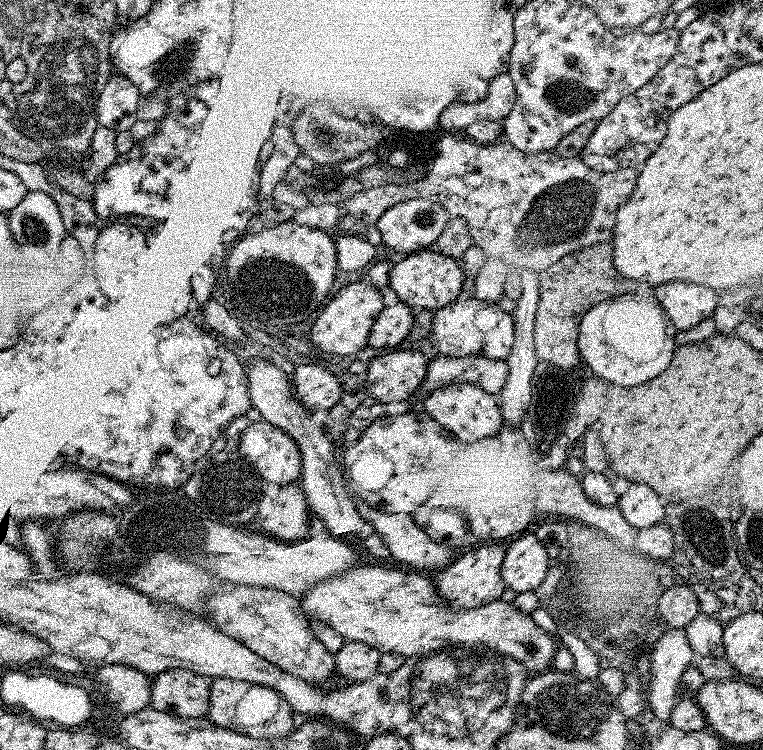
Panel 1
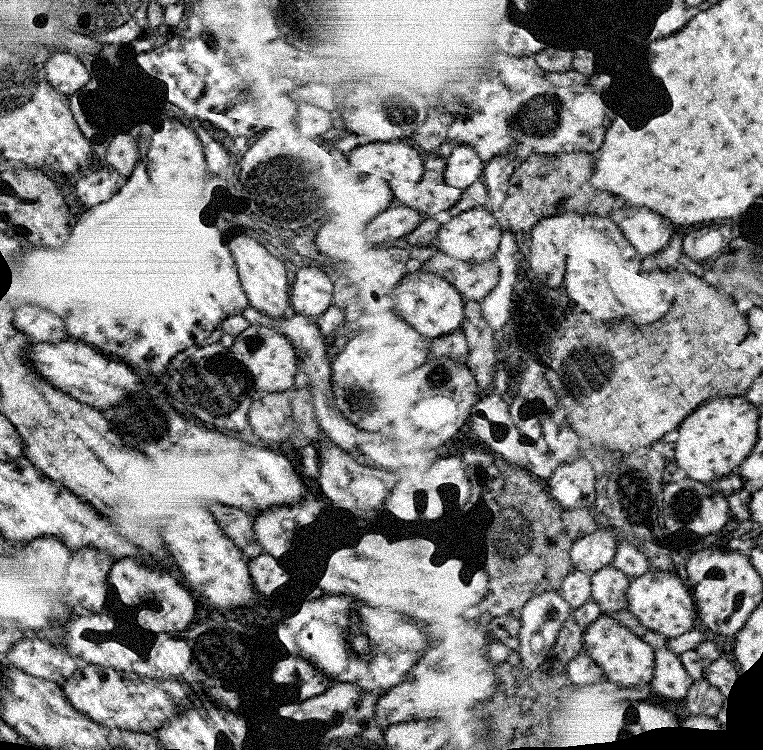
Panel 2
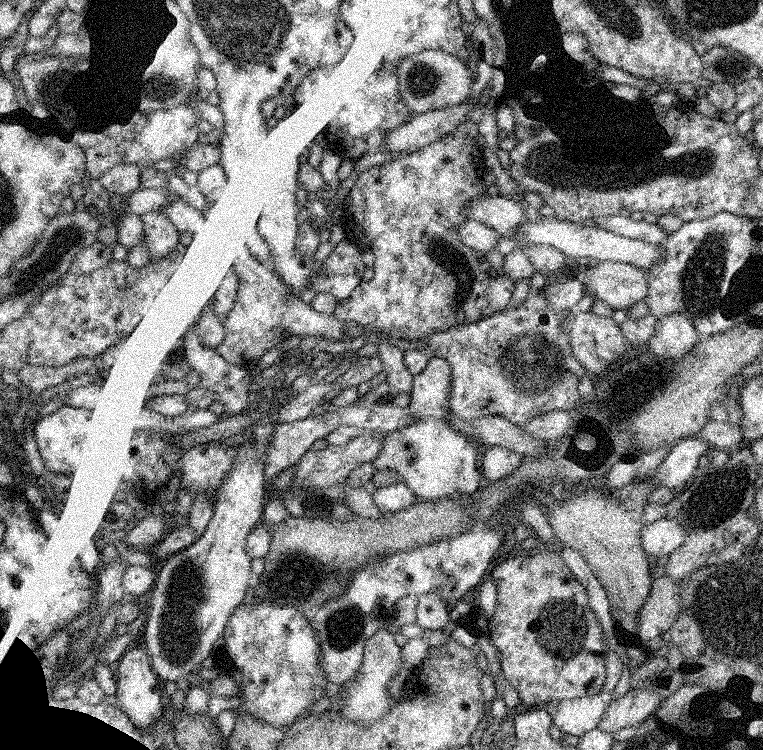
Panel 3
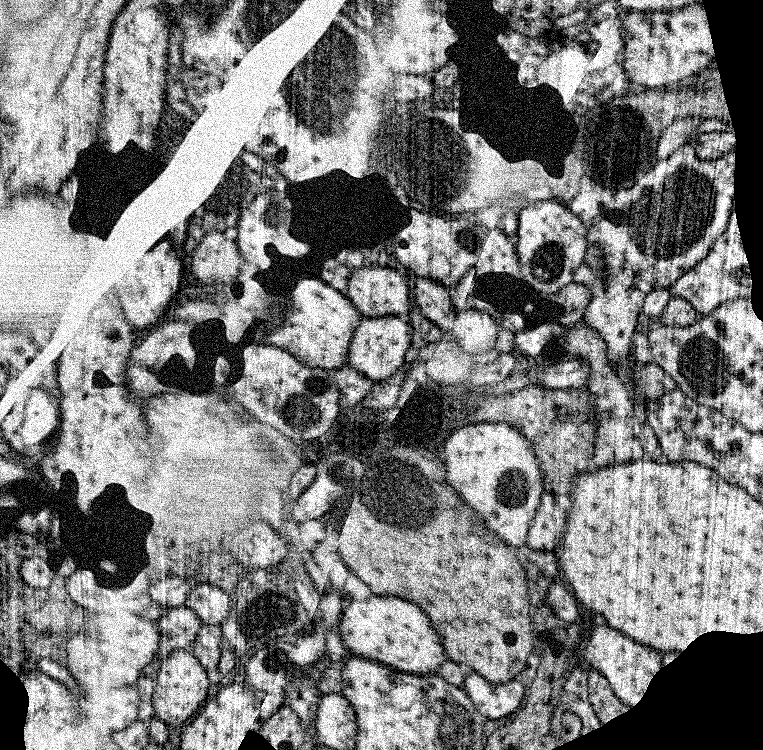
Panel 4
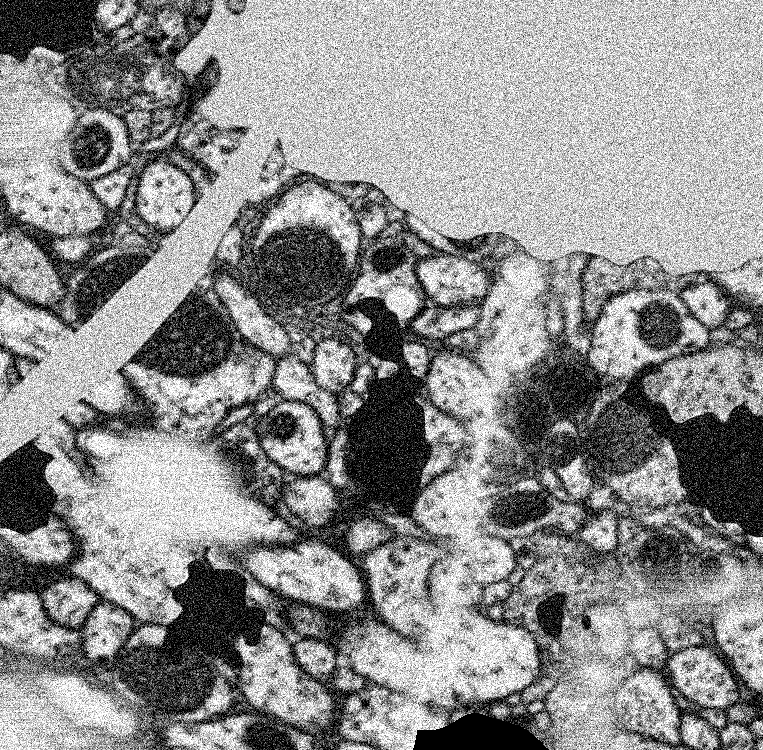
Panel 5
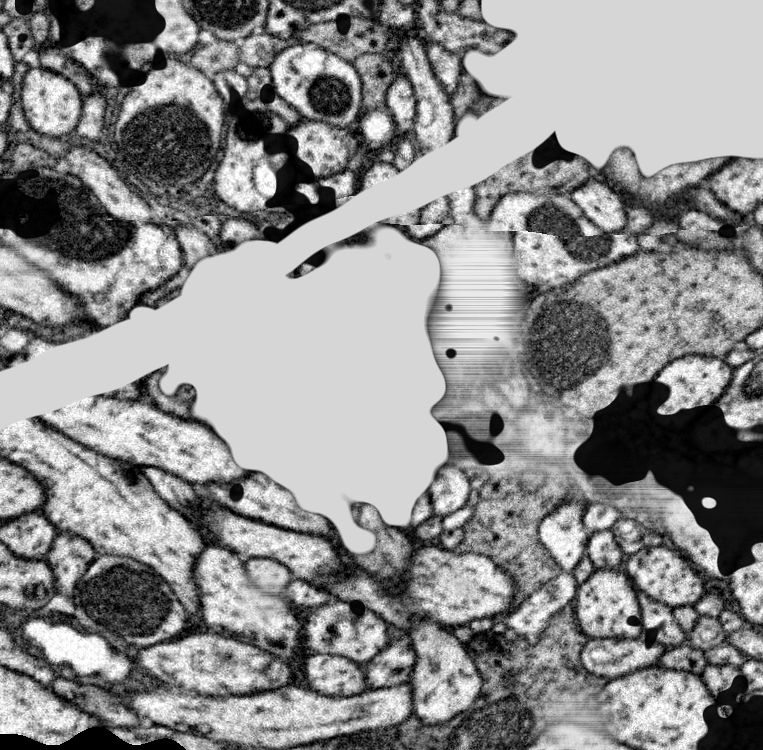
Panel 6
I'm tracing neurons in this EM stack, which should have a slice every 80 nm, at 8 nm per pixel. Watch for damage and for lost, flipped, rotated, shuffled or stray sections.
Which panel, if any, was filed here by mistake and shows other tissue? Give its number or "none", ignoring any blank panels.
3

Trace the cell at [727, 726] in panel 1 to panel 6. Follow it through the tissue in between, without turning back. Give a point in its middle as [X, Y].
[607, 606]

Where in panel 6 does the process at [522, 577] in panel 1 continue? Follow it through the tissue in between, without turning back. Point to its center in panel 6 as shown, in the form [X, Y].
[449, 487]

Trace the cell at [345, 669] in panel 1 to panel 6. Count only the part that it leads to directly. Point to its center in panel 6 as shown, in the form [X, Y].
[269, 575]

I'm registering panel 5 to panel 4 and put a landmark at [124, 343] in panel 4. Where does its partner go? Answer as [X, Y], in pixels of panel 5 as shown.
[367, 612]

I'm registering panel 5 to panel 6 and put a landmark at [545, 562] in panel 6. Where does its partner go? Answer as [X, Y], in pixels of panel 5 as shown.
[584, 645]

